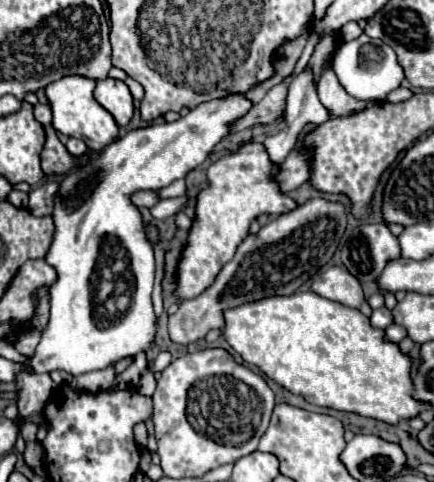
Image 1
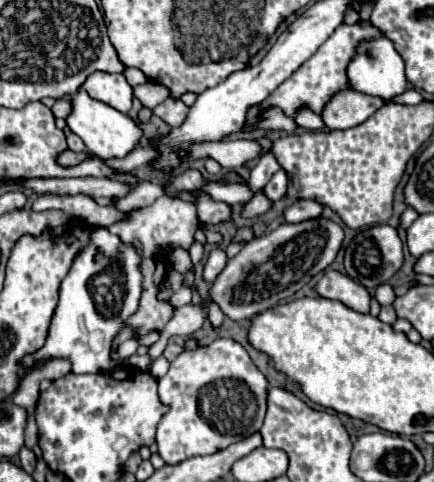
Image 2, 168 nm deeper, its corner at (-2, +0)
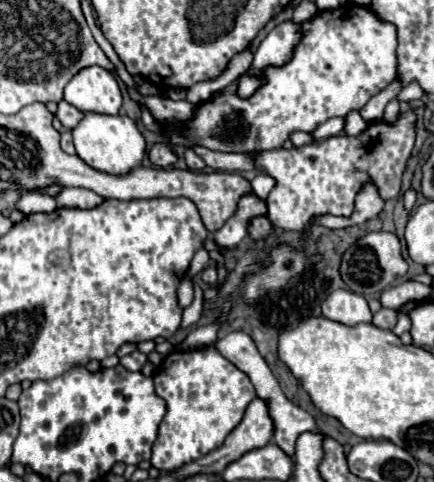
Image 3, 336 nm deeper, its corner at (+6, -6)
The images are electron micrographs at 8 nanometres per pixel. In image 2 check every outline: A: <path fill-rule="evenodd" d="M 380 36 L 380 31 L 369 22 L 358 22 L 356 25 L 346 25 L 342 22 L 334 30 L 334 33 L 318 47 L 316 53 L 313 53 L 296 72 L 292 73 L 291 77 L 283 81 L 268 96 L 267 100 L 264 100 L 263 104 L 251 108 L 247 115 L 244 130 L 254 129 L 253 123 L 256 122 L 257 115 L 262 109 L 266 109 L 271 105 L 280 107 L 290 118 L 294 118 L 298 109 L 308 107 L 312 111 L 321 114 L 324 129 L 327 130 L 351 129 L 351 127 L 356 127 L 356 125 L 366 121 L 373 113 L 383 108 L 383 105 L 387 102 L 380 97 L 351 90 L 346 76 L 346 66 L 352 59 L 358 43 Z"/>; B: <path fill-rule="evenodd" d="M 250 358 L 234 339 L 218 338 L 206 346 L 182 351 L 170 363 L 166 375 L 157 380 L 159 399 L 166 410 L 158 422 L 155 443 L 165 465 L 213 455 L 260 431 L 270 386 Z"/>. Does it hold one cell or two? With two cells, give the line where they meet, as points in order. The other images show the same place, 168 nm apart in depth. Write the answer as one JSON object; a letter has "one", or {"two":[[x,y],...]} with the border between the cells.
{"A":{"two":[[349,88],[338,90],[325,103],[320,111],[321,113]]},"B":"one"}

